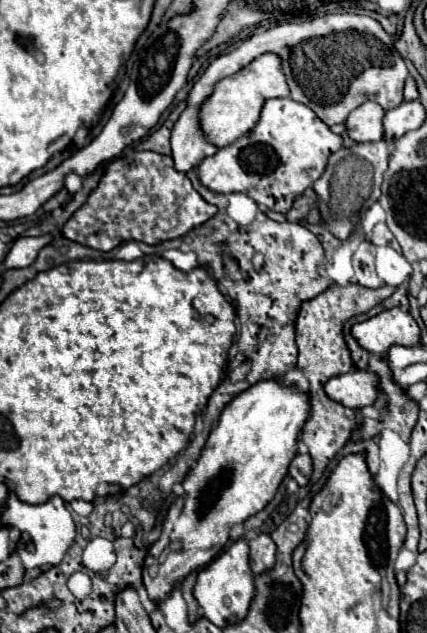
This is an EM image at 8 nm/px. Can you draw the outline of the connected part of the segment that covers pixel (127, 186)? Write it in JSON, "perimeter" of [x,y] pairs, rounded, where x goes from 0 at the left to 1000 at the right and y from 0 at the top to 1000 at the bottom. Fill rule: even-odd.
{"perimeter":[[[297,239],[246,261],[227,299],[213,302],[204,321],[176,333],[152,352],[148,371],[190,387],[260,397],[288,381],[335,381],[349,387],[410,378],[480,352],[508,336],[447,292],[443,280],[405,264],[396,245],[354,239]]]}

